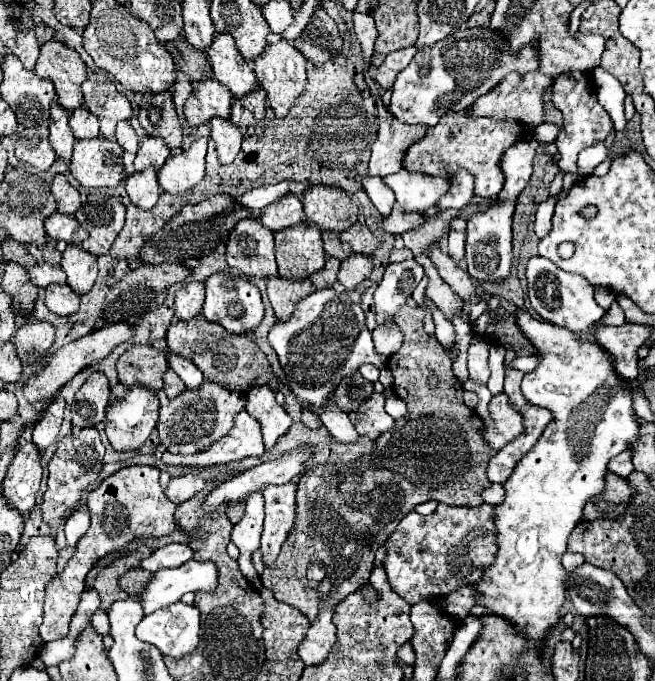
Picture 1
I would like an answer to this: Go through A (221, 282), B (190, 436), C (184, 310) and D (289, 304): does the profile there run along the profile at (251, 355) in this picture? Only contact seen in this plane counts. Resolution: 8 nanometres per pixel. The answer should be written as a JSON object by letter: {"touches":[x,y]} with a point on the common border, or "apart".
{"A":{"touches":[222,327]},"B":{"touches":[224,387]},"C":{"touches":[187,320]},"D":"apart"}

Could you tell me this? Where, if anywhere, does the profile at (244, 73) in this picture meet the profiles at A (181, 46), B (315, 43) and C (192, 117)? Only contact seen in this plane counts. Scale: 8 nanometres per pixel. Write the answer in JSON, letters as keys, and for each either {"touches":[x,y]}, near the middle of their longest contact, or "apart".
{"A":{"touches":[209,64]},"B":"apart","C":{"touches":[223,85]}}

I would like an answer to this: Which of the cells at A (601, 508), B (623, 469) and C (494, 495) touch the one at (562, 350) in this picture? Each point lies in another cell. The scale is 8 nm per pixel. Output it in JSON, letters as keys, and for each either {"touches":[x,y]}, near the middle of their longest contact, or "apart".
{"A":{"touches":[594,495]},"B":{"touches":[615,456]},"C":{"touches":[504,496]}}

